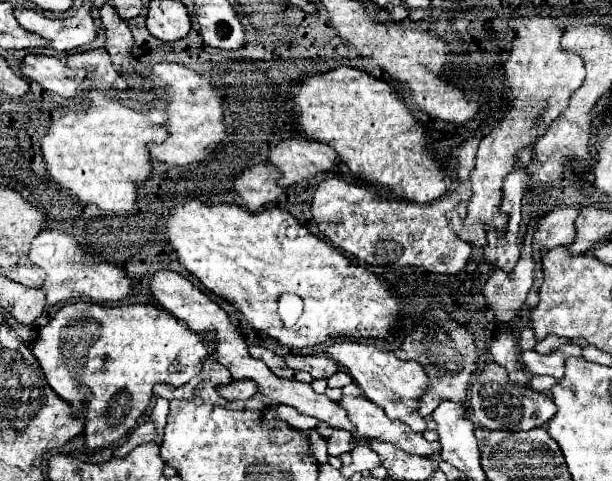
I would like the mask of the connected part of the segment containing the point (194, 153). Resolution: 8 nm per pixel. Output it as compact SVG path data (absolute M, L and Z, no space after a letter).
M163 64L161 68L153 66L153 72L159 78L165 78L169 82L171 94L173 94L173 100L165 112L169 118L167 130L171 134L167 142L149 146L153 152L153 158L159 162L173 164L173 166L189 166L193 162L205 160L215 150L215 146L221 144L225 138L223 98L219 96L211 80L203 78L195 70L185 68L183 64Z

